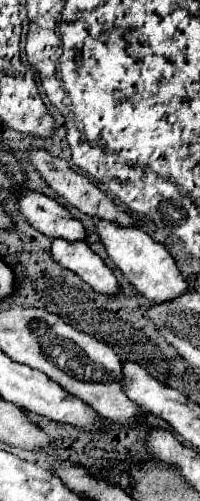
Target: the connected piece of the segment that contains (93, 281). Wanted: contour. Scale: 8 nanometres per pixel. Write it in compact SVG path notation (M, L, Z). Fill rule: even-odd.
M53 239L51 253L59 265L79 275L91 289L105 297L121 293L121 285L103 259L89 249L87 243L67 243L65 239Z

